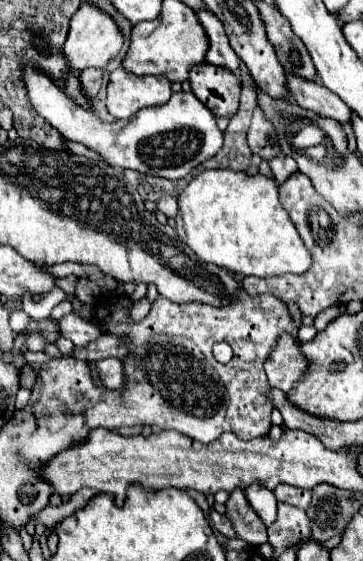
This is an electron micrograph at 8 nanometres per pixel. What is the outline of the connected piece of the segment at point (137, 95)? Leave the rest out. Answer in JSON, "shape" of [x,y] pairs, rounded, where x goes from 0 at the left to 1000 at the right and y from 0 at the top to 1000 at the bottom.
{"shape":[[[322,119],[300,141],[289,184],[311,212],[355,212],[394,191],[460,184],[466,173],[471,148],[460,137],[355,134],[339,119]]]}

